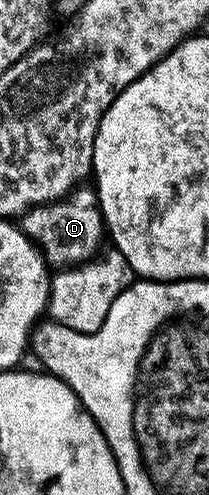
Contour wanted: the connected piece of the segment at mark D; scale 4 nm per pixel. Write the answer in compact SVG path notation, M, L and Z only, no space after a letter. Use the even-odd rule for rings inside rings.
M79 186L66 197L64 202L39 204L27 211L21 217L20 227L39 248L51 269L61 270L72 268L74 265L91 261L99 255L98 247L102 244L102 212L98 209L98 196L87 186Z

